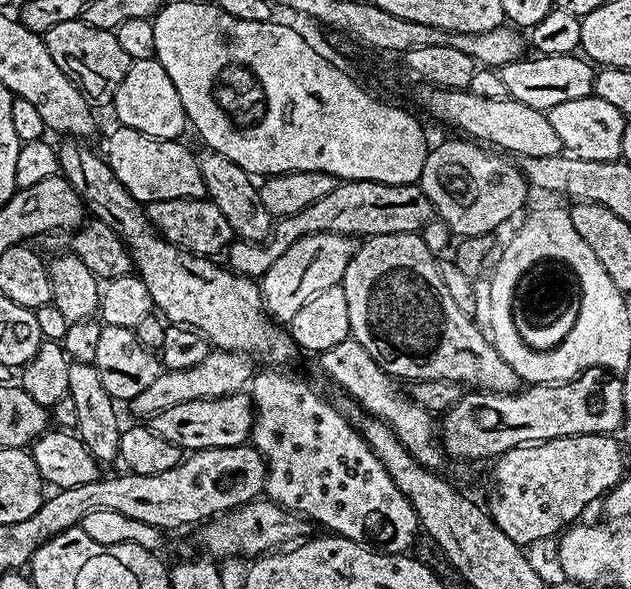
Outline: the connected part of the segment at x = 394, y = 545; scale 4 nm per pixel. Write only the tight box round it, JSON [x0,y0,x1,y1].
[250,369,421,555]

